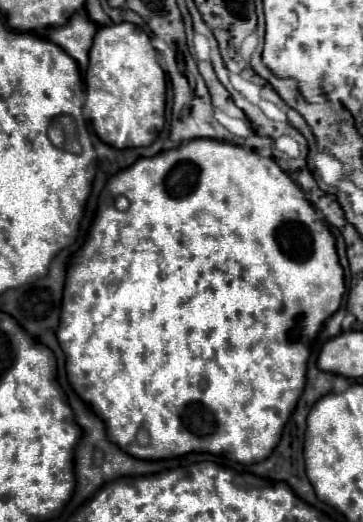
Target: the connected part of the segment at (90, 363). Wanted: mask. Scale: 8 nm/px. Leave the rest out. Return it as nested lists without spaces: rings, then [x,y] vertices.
[[[192,139],[190,143],[182,143],[154,157],[138,159],[134,165],[116,173],[108,181],[106,191],[112,197],[126,195],[130,199],[130,207],[126,211],[118,211],[114,205],[104,207],[92,225],[86,245],[70,261],[60,315],[60,325],[66,323],[66,327],[58,327],[56,331],[60,347],[66,353],[68,381],[74,391],[104,419],[108,439],[138,459],[170,459],[194,451],[228,455],[244,465],[266,459],[278,445],[282,427],[304,389],[310,345],[322,323],[336,313],[346,291],[344,269],[336,253],[336,239],[332,231],[324,225],[324,221],[318,221],[318,215],[304,197],[304,191],[278,167],[272,157],[260,157],[252,149],[216,139]]]

